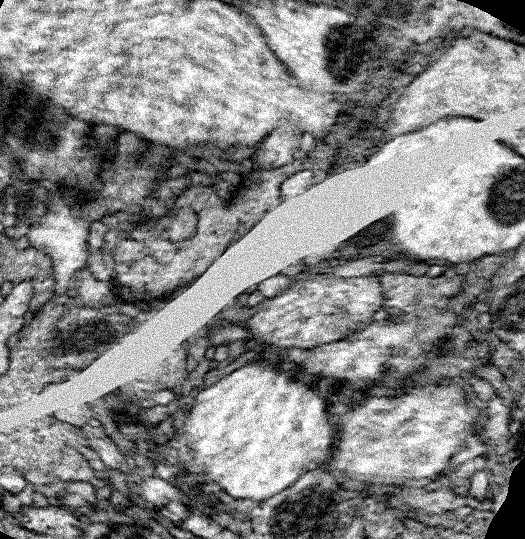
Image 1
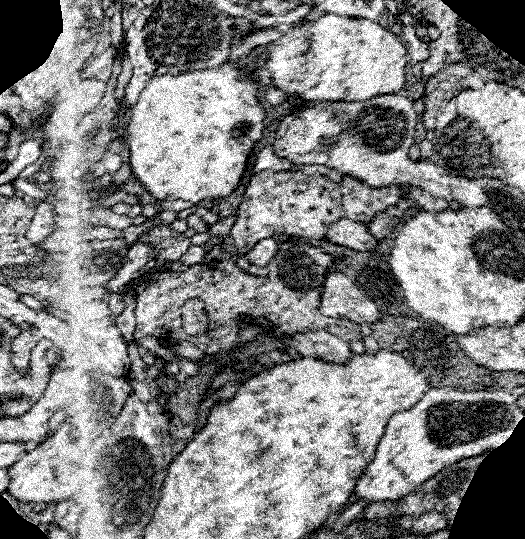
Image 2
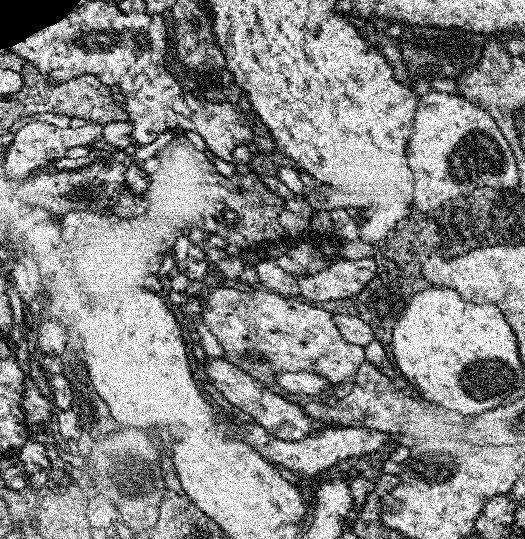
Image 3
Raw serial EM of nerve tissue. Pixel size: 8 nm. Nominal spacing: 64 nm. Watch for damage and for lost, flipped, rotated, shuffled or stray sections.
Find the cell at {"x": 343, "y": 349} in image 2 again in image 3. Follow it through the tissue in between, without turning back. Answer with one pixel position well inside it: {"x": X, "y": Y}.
{"x": 385, "y": 208}

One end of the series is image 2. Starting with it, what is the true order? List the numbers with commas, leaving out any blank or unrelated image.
2, 1, 3

